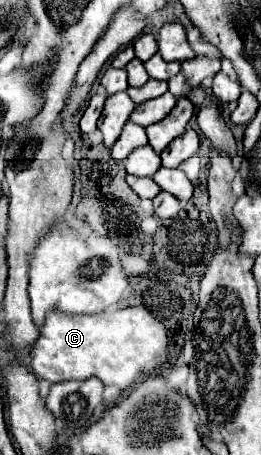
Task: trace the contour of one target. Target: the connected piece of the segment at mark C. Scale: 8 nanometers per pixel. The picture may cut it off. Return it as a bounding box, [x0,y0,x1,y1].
[29,307,169,389]

